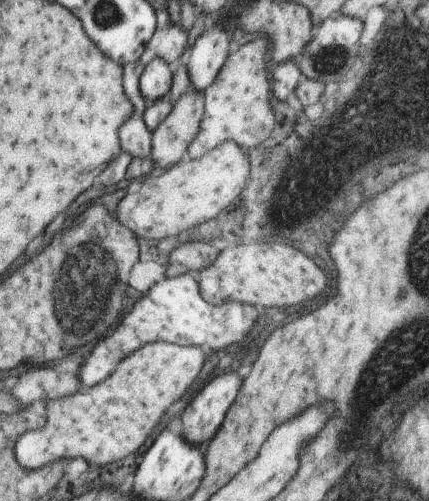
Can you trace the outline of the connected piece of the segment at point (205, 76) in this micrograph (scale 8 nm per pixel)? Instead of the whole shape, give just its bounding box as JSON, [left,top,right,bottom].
[186,25,229,94]

